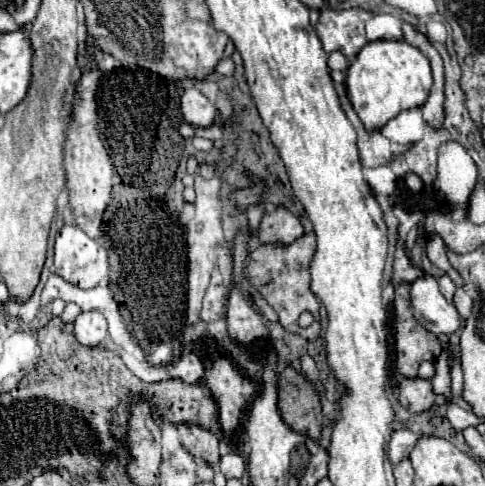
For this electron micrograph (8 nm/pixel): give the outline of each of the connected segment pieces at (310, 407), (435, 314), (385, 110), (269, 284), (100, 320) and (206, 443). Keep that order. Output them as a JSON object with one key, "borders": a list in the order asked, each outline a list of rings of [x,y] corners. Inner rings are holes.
{"borders":[[[[294,368],[286,370],[278,378],[278,410],[282,420],[298,434],[306,434],[318,440],[322,434],[322,408],[314,386]]],[[[420,240],[414,246],[412,256],[410,256],[412,262],[414,262],[414,266],[422,272],[422,276],[418,276],[410,284],[410,304],[412,304],[412,312],[414,312],[414,318],[428,332],[450,336],[460,326],[460,314],[442,296],[436,278],[422,270],[422,246],[424,246],[424,240]]],[[[406,40],[368,42],[346,70],[346,94],[366,130],[382,128],[400,110],[424,106],[430,88],[430,62],[418,52],[418,48],[406,44]]],[[[304,234],[302,238],[294,240],[290,246],[274,246],[274,244],[256,244],[250,248],[246,274],[248,282],[254,290],[258,290],[266,302],[276,310],[278,322],[288,330],[296,332],[306,340],[316,340],[320,336],[320,302],[310,290],[310,262],[316,250],[316,234]],[[302,312],[310,312],[314,316],[314,322],[308,328],[298,326],[298,318]]],[[[82,312],[74,322],[74,336],[84,346],[98,346],[108,336],[108,324],[100,312]]],[[[178,426],[178,436],[180,444],[184,446],[186,452],[190,452],[196,458],[202,458],[210,466],[218,464],[220,454],[218,454],[218,438],[212,432],[202,430],[200,426]]]]}

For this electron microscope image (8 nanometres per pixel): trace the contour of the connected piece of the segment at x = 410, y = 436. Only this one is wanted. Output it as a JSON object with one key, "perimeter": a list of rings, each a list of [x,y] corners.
{"perimeter":[[[398,430],[392,434],[390,444],[388,444],[388,458],[392,464],[402,462],[404,458],[408,458],[410,448],[416,444],[418,434],[414,434],[412,430]]]}

